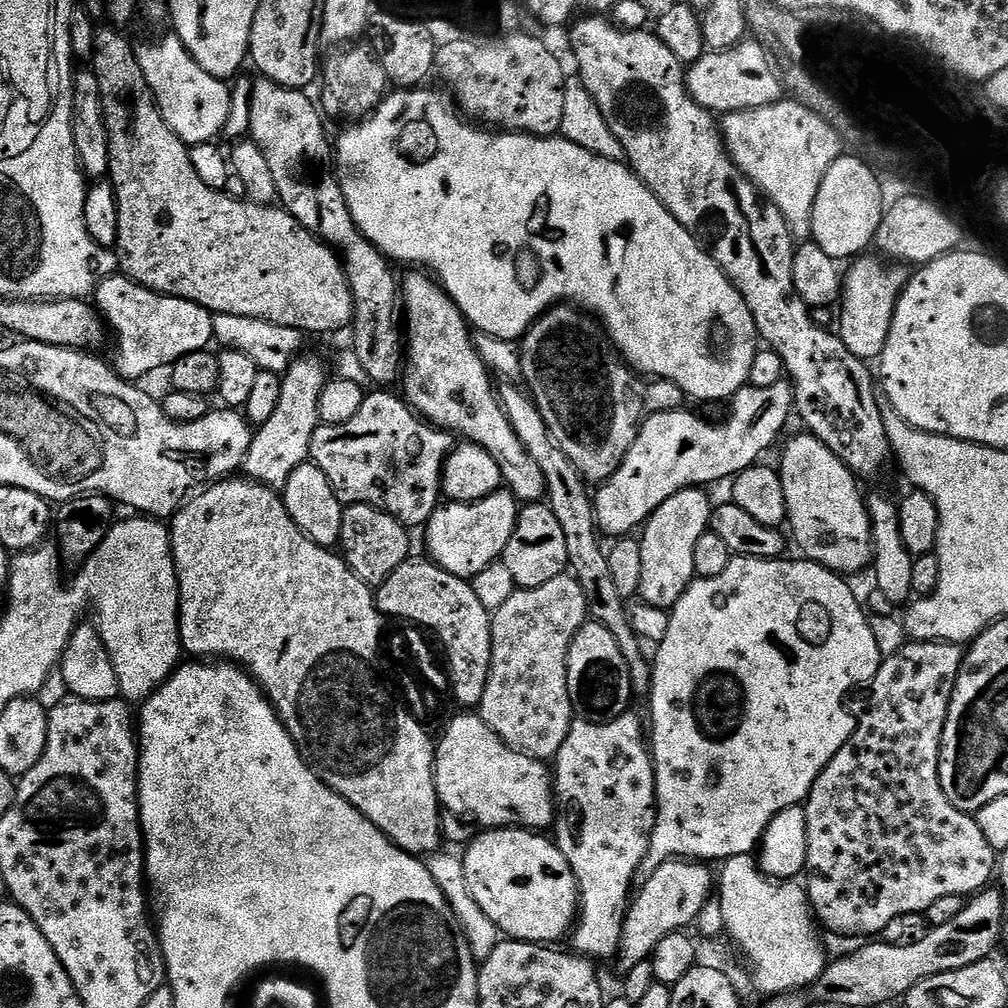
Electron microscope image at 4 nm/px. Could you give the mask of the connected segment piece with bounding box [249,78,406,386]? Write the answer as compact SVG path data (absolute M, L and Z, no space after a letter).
M257 79L250 102L250 139L262 150L266 163L270 165L270 174L274 174L276 194L284 211L291 214L302 226L306 226L306 230L314 233L319 240L342 253L344 272L348 276L354 302L350 325L351 347L358 354L358 362L362 362L362 370L366 370L373 385L392 386L388 384L394 383L395 380L397 383L401 379L402 365L406 360L406 336L402 331L402 284L398 276L396 280L395 274L392 273L393 265L388 257L378 251L370 241L365 240L360 229L352 221L334 163L334 144L331 139L328 141L328 132L324 129L325 117L317 101L313 97L311 100L308 95L307 91L298 88L278 86L278 82L273 80Z

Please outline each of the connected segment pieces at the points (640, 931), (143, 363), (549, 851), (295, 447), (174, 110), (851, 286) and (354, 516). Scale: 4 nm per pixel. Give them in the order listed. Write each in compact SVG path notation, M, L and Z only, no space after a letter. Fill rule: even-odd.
M673 858L658 866L651 878L639 885L634 899L628 905L628 912L624 915L618 953L621 973L634 970L638 962L651 960L658 942L662 942L666 934L683 932L695 925L698 914L702 914L702 906L706 906L714 892L714 872L708 868L711 867L704 862Z
M123 274L107 276L96 287L94 304L100 315L104 317L107 327L111 331L112 328L116 331L116 361L114 361L114 367L129 382L140 382L143 376L148 376L151 372L158 371L159 368L165 367L164 369L167 369L176 364L178 358L182 358L186 354L203 352L214 340L213 313L189 300L183 300L177 296L164 296Z
M489 828L481 831L481 833L481 836L480 833L473 835L470 843L463 849L462 859L466 866L466 883L470 886L470 894L474 894L474 902L478 902L478 906L482 906L482 911L486 913L486 918L490 918L490 922L494 922L494 926L498 926L505 937L513 940L523 940L529 944L552 946L557 943L555 940L562 939L564 935L565 939L573 931L578 919L580 888L576 884L574 870L570 866L570 862L566 862L562 850L558 850L555 843L549 837L548 840L544 837L547 835L537 834L535 831L526 828Z
M301 355L293 360L287 372L282 376L282 395L278 398L278 406L270 422L259 425L252 437L252 445L246 454L242 472L247 479L265 484L273 490L283 490L286 478L298 470L298 466L309 463L312 451L310 442L314 438L314 430L320 427L318 402L322 398L322 390L330 379L330 373L316 356Z
M168 34L161 40L139 45L136 57L142 66L142 74L146 74L146 82L160 107L162 118L180 140L195 146L215 141L221 135L228 124L232 89L225 81L206 74L176 35Z
M872 254L853 259L850 264L852 269L849 272L847 269L843 277L838 301L838 335L846 350L850 350L850 354L854 354L859 360L872 362L882 354L886 346L886 338L890 334L890 326L896 313L896 304L900 301L900 293L904 291L910 276L907 271L903 272L903 267L885 262L875 255L868 255Z
M350 504L342 514L342 530L340 531L339 551L348 568L365 584L379 586L384 583L398 566L409 559L409 529L390 514L378 510L369 504ZM344 551L344 552L343 552Z

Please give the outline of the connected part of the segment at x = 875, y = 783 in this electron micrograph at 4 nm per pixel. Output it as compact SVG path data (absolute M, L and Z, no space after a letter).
M918 640L905 642L902 650L893 656L885 656L881 659L878 674L872 680L868 696L868 709L859 713L856 721L854 734L834 754L834 758L818 774L814 786L810 790L807 800L802 807L806 814L806 862L804 863L803 875L806 879L806 891L808 903L815 919L832 932L845 932L848 936L864 936L860 938L872 938L875 932L884 932L895 920L903 916L912 916L915 912L927 913L938 898L950 898L951 896L962 896L971 898L978 892L984 891L993 883L996 876L996 862L998 859L997 849L986 842L982 830L978 830L978 822L975 815L958 810L950 798L946 798L946 790L940 785L940 747L942 746L942 734L946 726L946 714L948 703L954 694L954 686L958 682L960 667L964 661L965 649L958 644L947 644L945 640Z

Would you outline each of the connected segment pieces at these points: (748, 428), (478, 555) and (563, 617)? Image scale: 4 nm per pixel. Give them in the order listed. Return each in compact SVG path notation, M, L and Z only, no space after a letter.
M787 379L765 388L745 386L731 397L731 404L732 413L725 424L711 424L692 412L684 412L685 410L654 412L645 419L640 426L638 438L634 438L634 446L630 446L626 458L622 458L622 466L618 466L609 480L599 485L600 493L595 493L596 522L605 537L623 538L635 533L648 523L654 510L658 510L658 506L662 506L666 498L674 498L674 494L682 490L709 486L708 484L716 484L719 480L731 481L739 472L751 468L763 457L760 455L783 434L788 419L793 419L794 416L794 393Z
M507 490L493 492L486 499L475 500L472 504L445 503L437 508L423 529L422 535L428 543L427 555L442 570L471 581L473 576L482 574L486 566L497 563L503 557L510 534L514 534L520 509L516 497Z
M565 574L550 578L550 582L537 588L519 589L498 611L491 613L491 618L490 674L478 714L506 746L535 760L555 761L574 719L568 689L568 655L578 630L589 619L586 594L582 594L582 586L578 586L575 576Z

